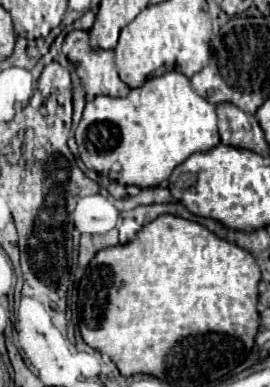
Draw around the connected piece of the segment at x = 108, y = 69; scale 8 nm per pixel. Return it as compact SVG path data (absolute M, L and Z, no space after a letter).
M74 30L67 34L62 52L76 66L78 78L84 86L86 98L106 96L126 96L130 88L118 78L114 49L94 50L89 45L89 33Z

